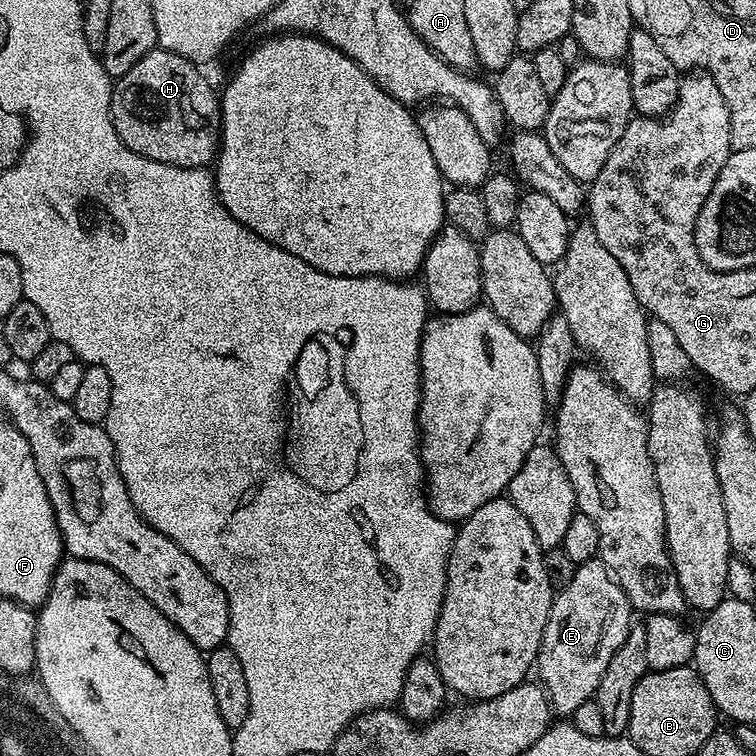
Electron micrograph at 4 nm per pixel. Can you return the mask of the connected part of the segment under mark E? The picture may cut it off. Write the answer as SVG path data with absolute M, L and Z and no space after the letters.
M599 558L577 564L570 586L553 595L534 668L537 673L540 671L539 683L548 693L557 717L571 717L582 702L595 697L614 650L626 642L626 634L634 623L632 615L634 609L626 594Z

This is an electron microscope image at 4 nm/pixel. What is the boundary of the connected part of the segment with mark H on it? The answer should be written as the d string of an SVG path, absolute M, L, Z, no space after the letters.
M159 46L134 62L112 89L112 125L130 150L179 168L208 168L220 147L220 98L201 69Z

